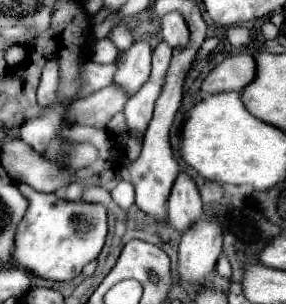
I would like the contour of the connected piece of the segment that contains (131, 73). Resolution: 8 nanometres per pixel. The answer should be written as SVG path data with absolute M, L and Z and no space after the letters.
M135 41L131 49L119 55L117 73L113 81L131 97L147 83L149 71L151 71L151 47L145 41Z

